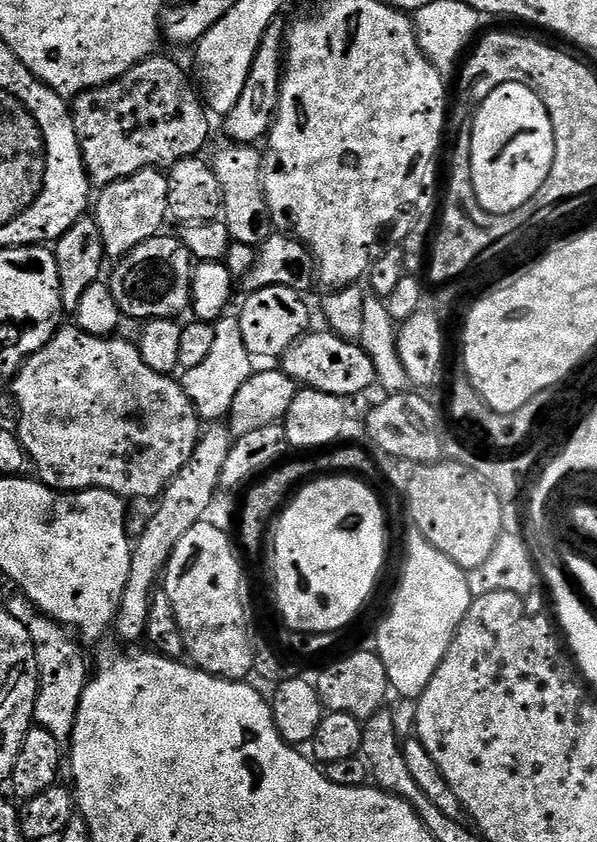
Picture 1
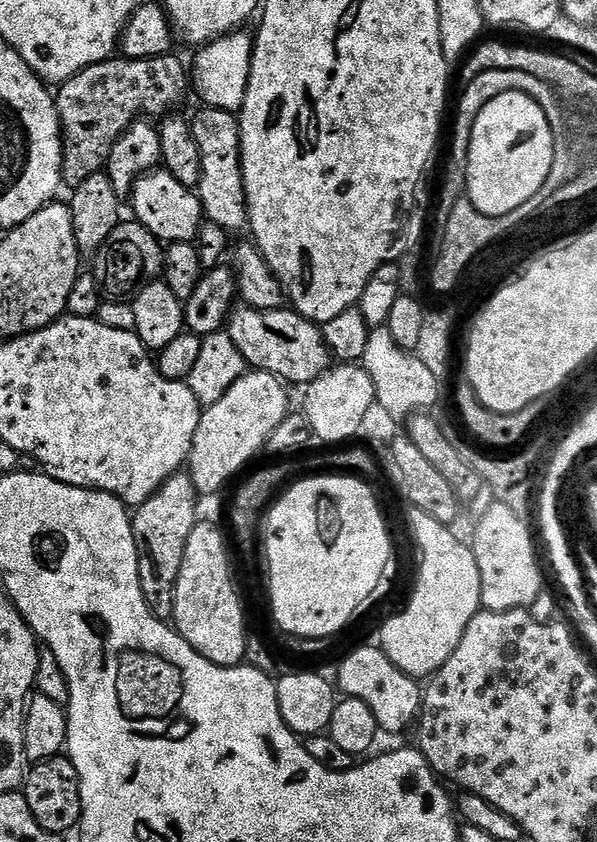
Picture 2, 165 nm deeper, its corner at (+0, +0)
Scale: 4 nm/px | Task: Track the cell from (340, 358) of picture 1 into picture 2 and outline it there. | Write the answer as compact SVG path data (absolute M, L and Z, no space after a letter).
M281 306L274 310L237 307L228 317L226 331L249 369L269 372L283 380L285 385L310 385L330 367L330 351L321 325L298 315L291 307Z

